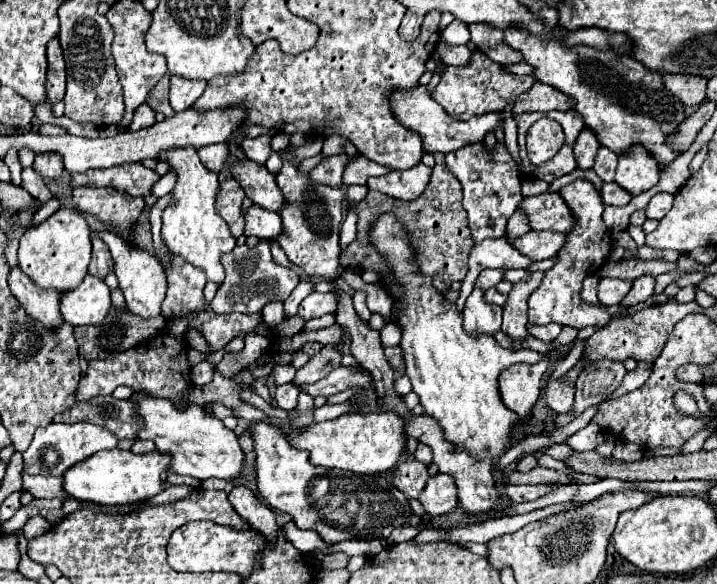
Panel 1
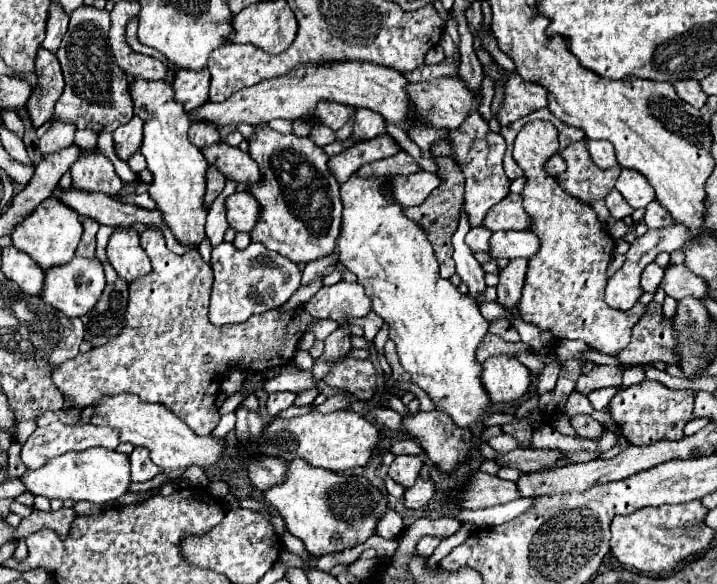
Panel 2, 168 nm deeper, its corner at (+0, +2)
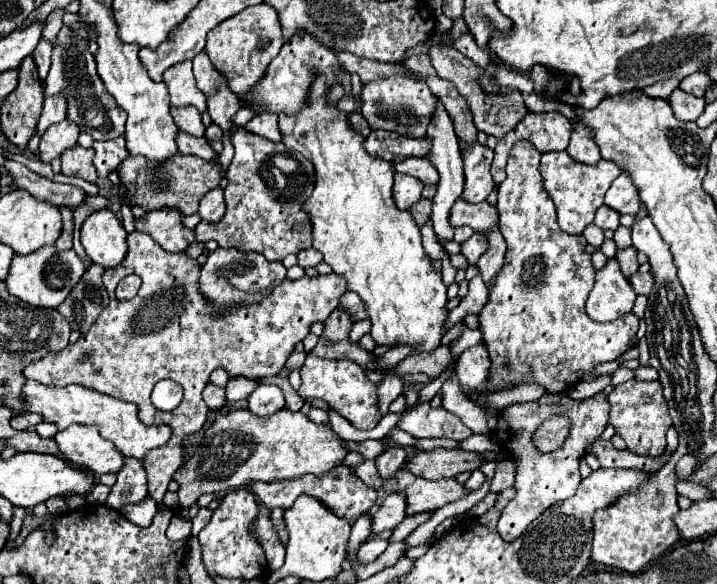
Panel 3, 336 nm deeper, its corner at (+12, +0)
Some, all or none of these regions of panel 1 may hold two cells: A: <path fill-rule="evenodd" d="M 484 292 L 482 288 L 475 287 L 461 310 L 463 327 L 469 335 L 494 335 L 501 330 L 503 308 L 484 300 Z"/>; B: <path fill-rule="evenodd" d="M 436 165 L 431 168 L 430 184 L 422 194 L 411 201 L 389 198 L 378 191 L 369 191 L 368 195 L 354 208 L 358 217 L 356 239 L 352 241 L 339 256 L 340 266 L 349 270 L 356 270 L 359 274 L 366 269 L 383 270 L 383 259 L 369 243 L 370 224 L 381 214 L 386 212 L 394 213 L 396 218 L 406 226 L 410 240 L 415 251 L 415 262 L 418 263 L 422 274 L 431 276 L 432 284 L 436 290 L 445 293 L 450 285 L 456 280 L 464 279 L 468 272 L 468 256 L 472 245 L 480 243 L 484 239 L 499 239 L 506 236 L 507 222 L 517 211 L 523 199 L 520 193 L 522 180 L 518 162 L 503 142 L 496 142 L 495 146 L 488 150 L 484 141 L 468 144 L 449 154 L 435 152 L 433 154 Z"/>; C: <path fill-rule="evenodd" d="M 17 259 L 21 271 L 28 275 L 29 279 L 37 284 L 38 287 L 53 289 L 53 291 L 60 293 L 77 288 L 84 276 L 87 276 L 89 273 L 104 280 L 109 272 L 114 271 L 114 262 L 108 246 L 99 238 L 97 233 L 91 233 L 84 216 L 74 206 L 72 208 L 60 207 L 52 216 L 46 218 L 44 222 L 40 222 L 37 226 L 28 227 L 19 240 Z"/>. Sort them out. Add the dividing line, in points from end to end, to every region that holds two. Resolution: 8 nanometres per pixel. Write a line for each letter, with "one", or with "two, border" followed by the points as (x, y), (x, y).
A: one
B: two, border (445, 154), (445, 166), (455, 176), (462, 189), (462, 206), (471, 238), (475, 242)
C: two, border (91, 233), (90, 259), (87, 264), (88, 273)

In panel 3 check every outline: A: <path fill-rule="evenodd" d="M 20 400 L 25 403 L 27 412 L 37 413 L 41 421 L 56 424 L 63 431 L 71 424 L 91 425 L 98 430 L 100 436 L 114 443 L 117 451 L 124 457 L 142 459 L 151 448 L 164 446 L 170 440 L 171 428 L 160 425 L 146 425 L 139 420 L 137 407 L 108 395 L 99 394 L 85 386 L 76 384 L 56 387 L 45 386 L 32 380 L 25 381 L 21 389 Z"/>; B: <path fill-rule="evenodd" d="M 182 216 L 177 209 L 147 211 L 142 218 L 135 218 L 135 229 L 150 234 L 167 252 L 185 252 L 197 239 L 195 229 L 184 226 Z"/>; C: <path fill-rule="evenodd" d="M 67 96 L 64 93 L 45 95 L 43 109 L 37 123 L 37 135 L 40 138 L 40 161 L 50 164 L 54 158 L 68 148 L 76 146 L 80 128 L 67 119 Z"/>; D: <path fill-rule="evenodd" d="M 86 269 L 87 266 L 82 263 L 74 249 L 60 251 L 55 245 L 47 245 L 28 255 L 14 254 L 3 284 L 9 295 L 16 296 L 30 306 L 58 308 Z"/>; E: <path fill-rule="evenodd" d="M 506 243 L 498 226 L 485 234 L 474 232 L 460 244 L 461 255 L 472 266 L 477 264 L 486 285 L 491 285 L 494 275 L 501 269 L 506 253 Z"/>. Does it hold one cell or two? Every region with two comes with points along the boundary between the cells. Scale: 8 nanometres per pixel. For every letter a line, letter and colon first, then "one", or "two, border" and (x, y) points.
A: one
B: one
C: two, border (66, 119), (64, 118), (53, 123), (39, 137)
D: one
E: two, border (485, 234), (484, 238), (488, 244), (483, 254), (476, 260), (477, 263)

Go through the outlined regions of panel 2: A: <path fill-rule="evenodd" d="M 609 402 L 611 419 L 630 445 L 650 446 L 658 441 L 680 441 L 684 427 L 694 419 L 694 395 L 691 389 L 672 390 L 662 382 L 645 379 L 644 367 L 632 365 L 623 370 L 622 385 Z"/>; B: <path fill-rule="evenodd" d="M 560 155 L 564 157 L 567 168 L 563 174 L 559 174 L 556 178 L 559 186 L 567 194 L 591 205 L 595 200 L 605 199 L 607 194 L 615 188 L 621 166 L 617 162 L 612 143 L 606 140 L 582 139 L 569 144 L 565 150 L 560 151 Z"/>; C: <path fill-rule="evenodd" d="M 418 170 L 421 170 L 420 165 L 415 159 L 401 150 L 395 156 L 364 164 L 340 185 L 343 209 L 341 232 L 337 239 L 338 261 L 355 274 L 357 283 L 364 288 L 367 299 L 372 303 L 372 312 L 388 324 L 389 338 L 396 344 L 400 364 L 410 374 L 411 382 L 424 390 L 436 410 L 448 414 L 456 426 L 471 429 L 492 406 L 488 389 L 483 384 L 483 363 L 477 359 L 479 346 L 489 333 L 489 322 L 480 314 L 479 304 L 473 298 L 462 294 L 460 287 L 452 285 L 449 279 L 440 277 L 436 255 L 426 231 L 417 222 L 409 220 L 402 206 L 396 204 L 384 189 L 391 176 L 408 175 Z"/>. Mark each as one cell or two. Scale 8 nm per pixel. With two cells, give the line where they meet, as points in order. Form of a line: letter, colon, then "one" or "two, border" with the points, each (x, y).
A: two, border (645, 379), (633, 383), (618, 392)
B: two, border (586, 140), (585, 143), (589, 155), (599, 167), (607, 169), (618, 165)
C: two, border (355, 172), (359, 177), (385, 176), (387, 178)

